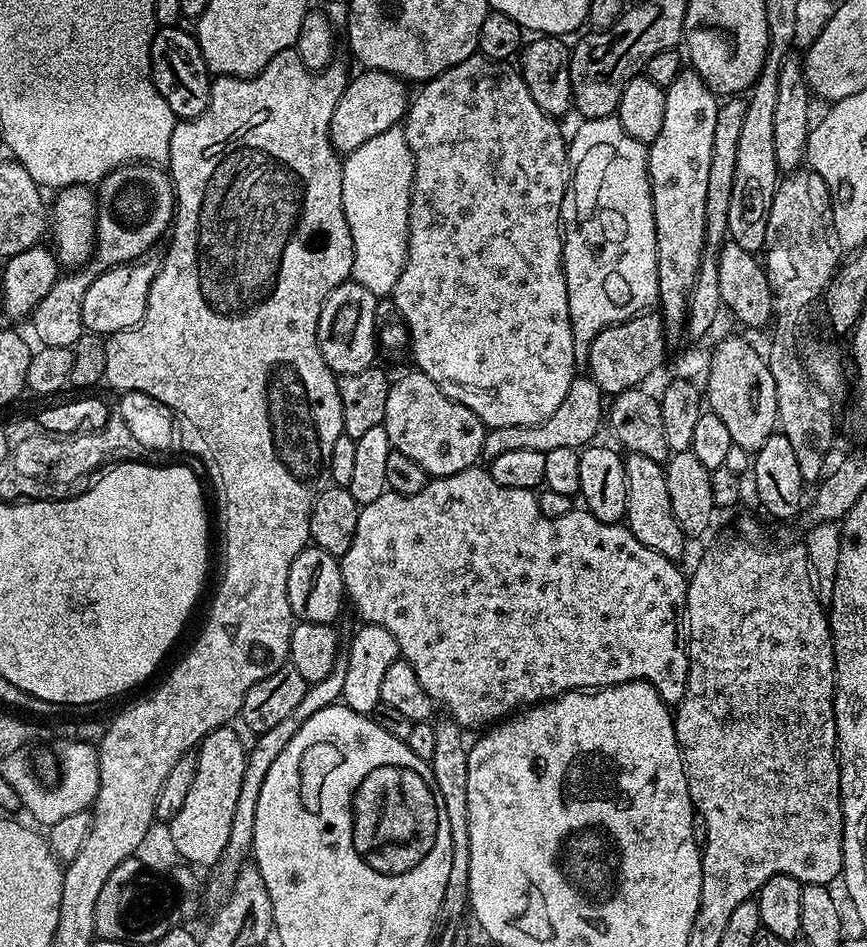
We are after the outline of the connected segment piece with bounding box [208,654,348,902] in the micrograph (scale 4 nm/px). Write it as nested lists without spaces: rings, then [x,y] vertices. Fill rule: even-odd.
[[[347,655],[337,656],[334,670],[330,670],[330,674],[326,674],[326,678],[322,682],[308,685],[302,702],[298,702],[298,710],[294,710],[294,714],[290,718],[278,722],[278,726],[274,726],[269,732],[259,733],[253,739],[256,741],[247,749],[248,765],[246,774],[242,774],[242,790],[238,790],[238,806],[234,806],[234,822],[230,826],[230,842],[226,842],[226,850],[222,850],[219,862],[214,865],[216,880],[212,880],[208,884],[208,892],[216,899],[216,902],[223,901],[224,897],[228,895],[232,880],[236,876],[236,869],[252,855],[254,814],[258,810],[258,794],[262,794],[262,782],[266,782],[266,773],[270,770],[270,765],[274,762],[274,758],[278,758],[278,754],[282,754],[282,750],[286,750],[286,742],[290,742],[290,738],[294,738],[294,734],[299,730],[300,724],[306,722],[306,718],[318,714],[318,710],[326,710],[326,706],[337,703],[343,697],[347,669]]]

